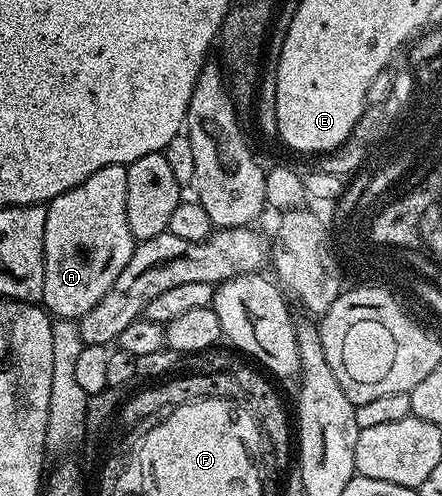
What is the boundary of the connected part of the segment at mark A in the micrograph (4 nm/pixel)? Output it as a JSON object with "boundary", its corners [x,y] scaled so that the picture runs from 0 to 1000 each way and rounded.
{"boundary":[[[281,331],[238,333],[229,341],[219,341],[219,349],[210,349],[192,365],[183,365],[183,373],[138,389],[131,397],[115,403],[113,409],[104,411],[102,494],[97,496],[97,601],[93,611],[124,643],[176,647],[186,635],[201,631],[201,623],[210,623],[210,615],[219,615],[219,607],[229,607],[229,599],[238,599],[238,591],[247,591],[256,567],[265,567],[265,558],[274,558],[274,542],[283,542],[283,534],[292,534],[292,518],[301,518],[310,486],[301,478],[301,470],[292,470],[292,438],[283,438],[285,371],[287,339]]]}

